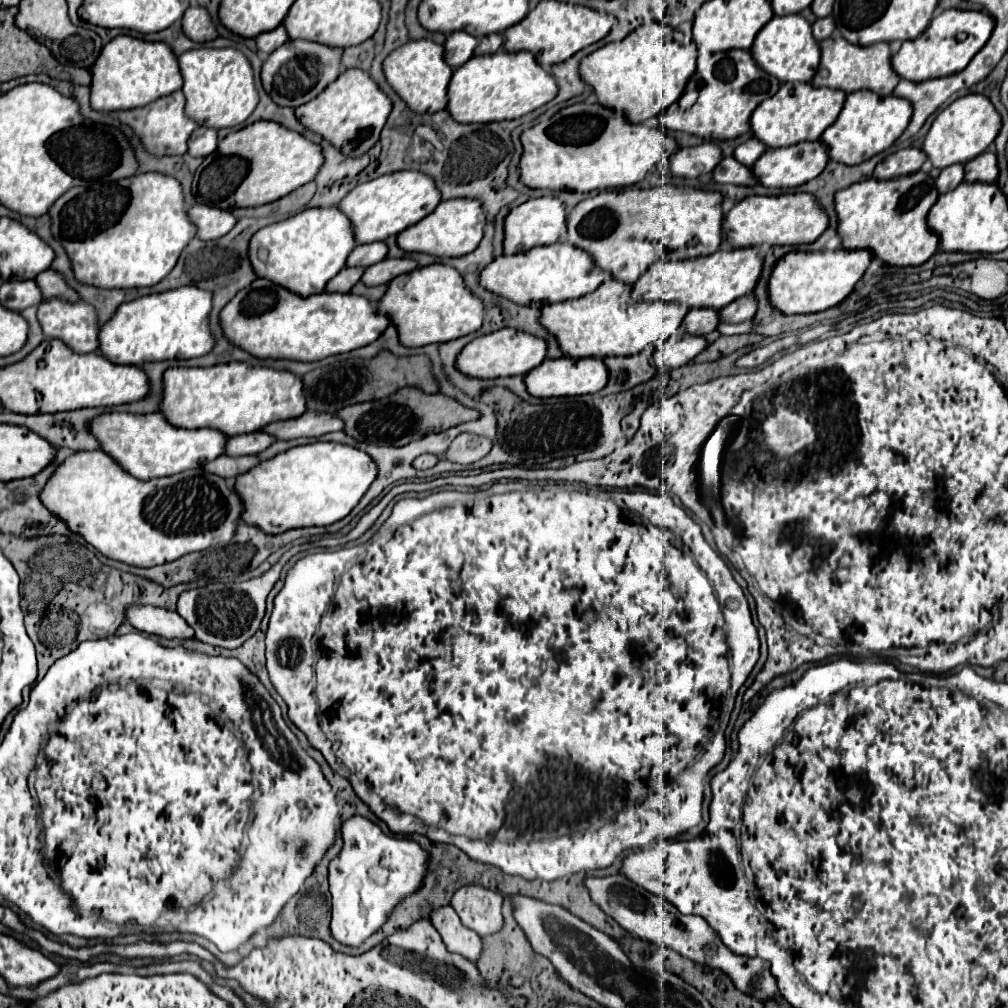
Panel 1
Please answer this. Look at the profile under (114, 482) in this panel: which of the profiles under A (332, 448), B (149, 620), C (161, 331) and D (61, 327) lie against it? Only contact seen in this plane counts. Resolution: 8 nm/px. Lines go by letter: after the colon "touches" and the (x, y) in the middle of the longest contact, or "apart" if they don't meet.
A: touches (239, 500)
B: apart
C: apart
D: apart

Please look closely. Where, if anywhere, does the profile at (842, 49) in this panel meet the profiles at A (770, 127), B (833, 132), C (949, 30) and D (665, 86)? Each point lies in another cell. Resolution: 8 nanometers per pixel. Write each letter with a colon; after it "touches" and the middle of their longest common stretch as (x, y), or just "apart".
A: touches (827, 87)
B: touches (869, 90)
C: touches (892, 69)
D: apart

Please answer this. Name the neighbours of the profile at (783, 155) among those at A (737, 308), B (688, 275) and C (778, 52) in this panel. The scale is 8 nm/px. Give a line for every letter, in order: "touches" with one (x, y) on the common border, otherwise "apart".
A: apart
B: apart
C: apart

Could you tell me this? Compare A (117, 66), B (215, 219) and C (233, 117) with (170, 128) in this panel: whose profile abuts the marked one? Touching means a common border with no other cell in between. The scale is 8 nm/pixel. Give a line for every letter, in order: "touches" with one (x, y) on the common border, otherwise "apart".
A: touches (147, 103)
B: apart
C: touches (185, 112)

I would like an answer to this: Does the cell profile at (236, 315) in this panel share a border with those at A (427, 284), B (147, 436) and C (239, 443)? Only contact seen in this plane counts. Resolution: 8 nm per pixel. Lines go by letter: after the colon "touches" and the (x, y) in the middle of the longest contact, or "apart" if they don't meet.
A: touches (382, 314)
B: apart
C: apart

